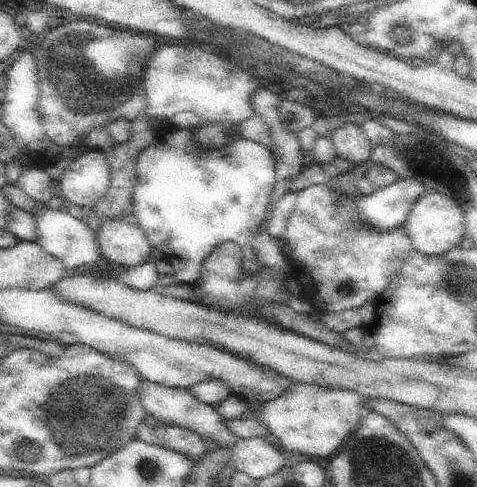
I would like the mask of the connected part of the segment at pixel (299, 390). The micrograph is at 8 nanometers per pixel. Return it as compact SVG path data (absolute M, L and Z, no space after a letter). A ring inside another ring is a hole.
M296 381L278 398L263 404L258 422L264 424L272 441L285 451L310 458L328 458L332 452L338 452L362 422L365 406L360 393Z

